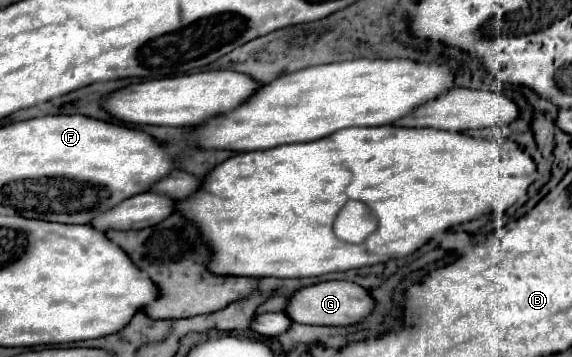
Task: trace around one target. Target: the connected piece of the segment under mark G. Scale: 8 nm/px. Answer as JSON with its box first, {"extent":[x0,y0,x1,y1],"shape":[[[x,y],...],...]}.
{"extent":[284,281,374,325],"shape":[[[322,281],[298,289],[288,299],[284,313],[292,317],[294,323],[304,323],[304,325],[350,325],[370,315],[372,307],[374,307],[374,299],[360,285],[350,281]]]}

